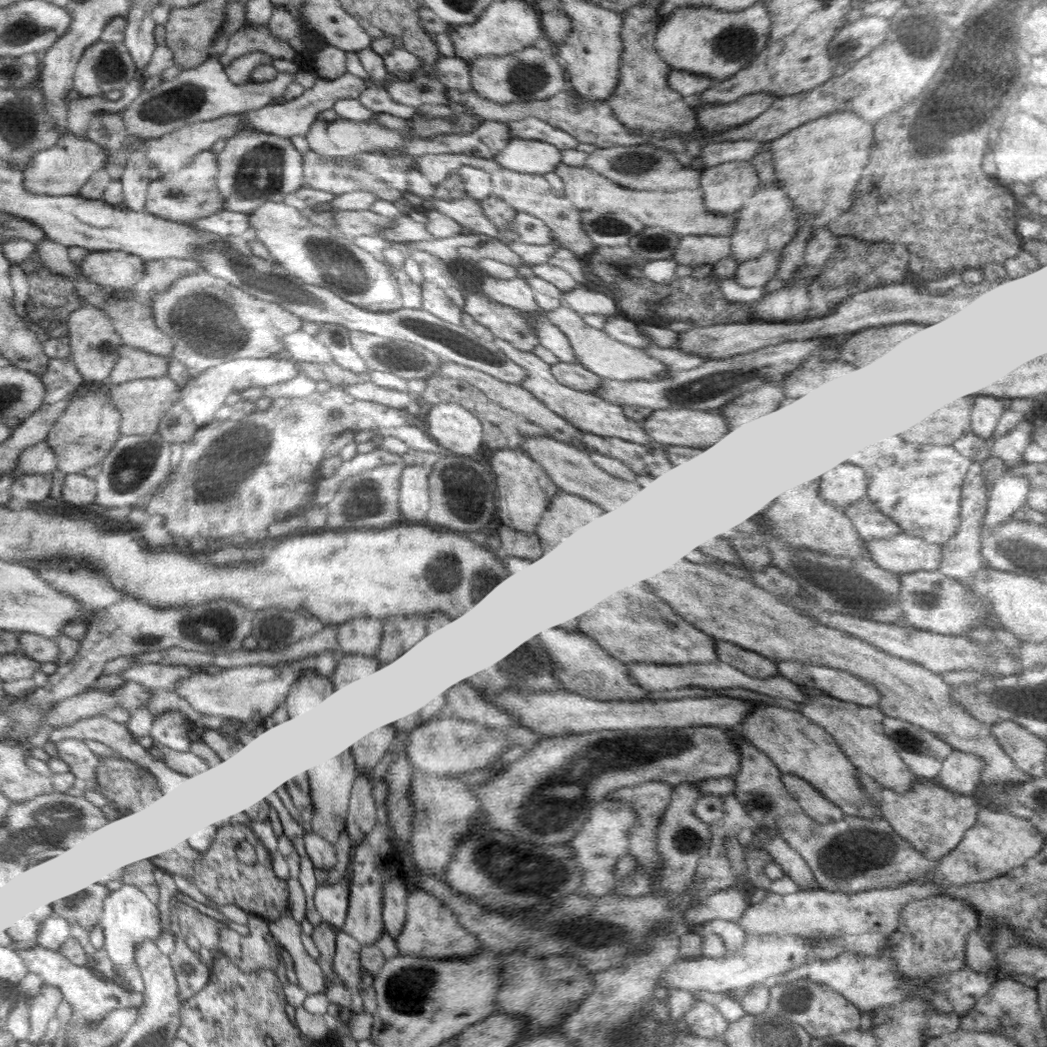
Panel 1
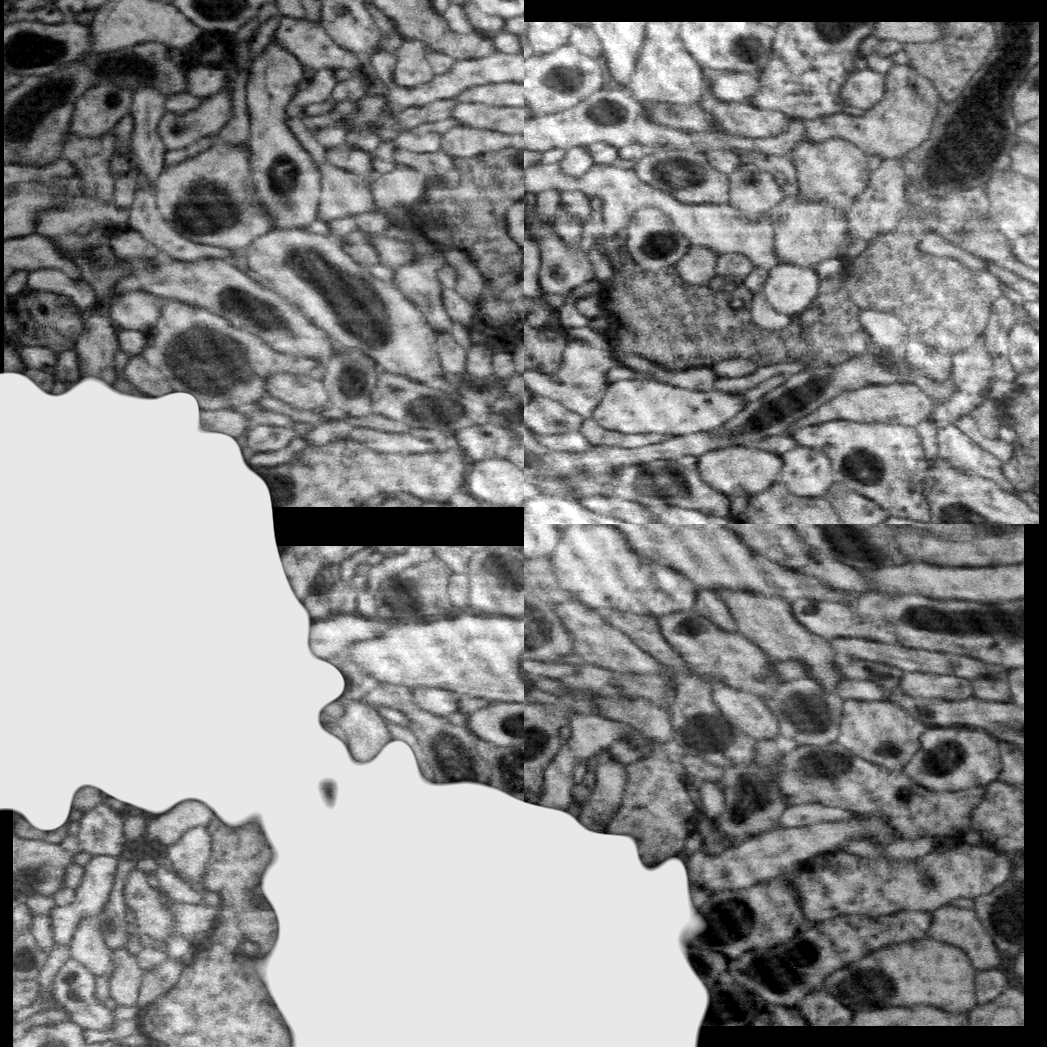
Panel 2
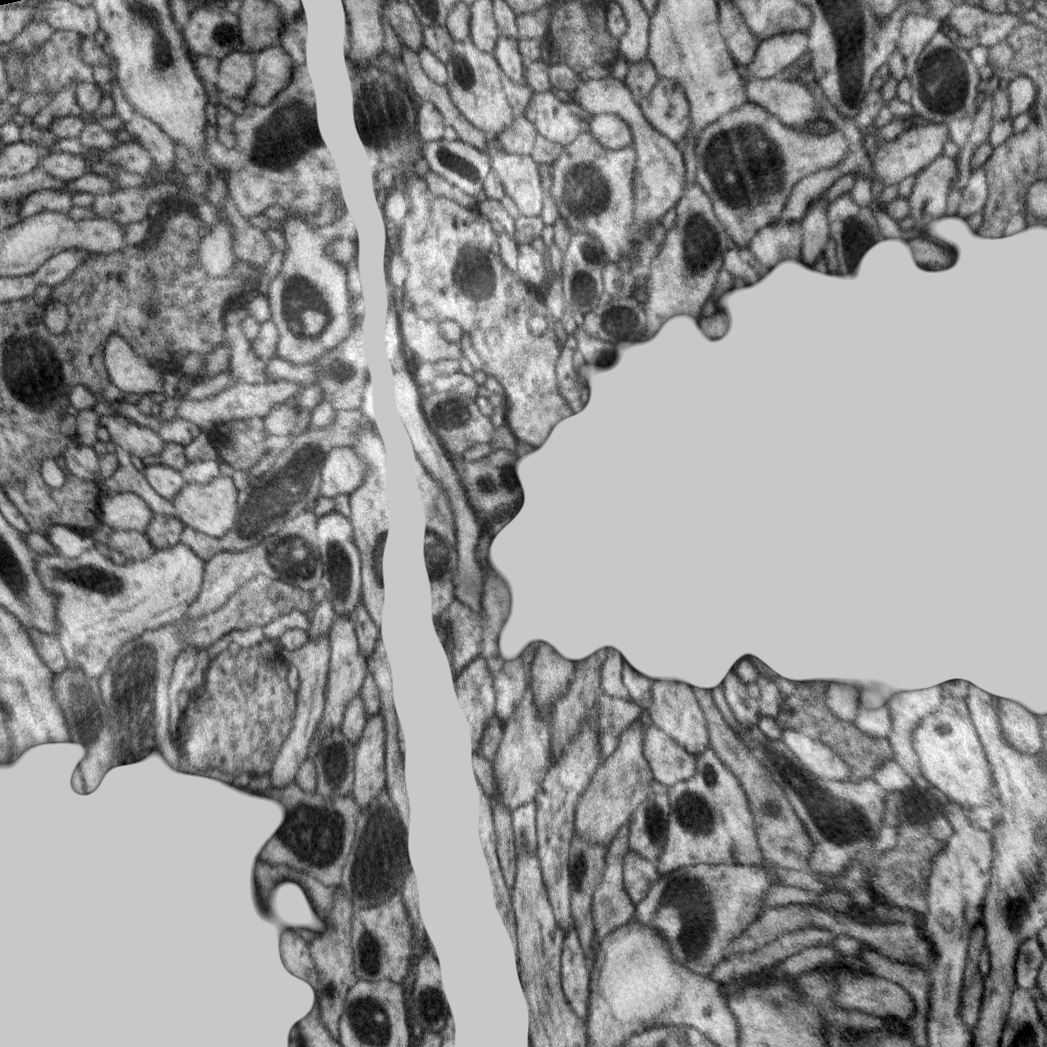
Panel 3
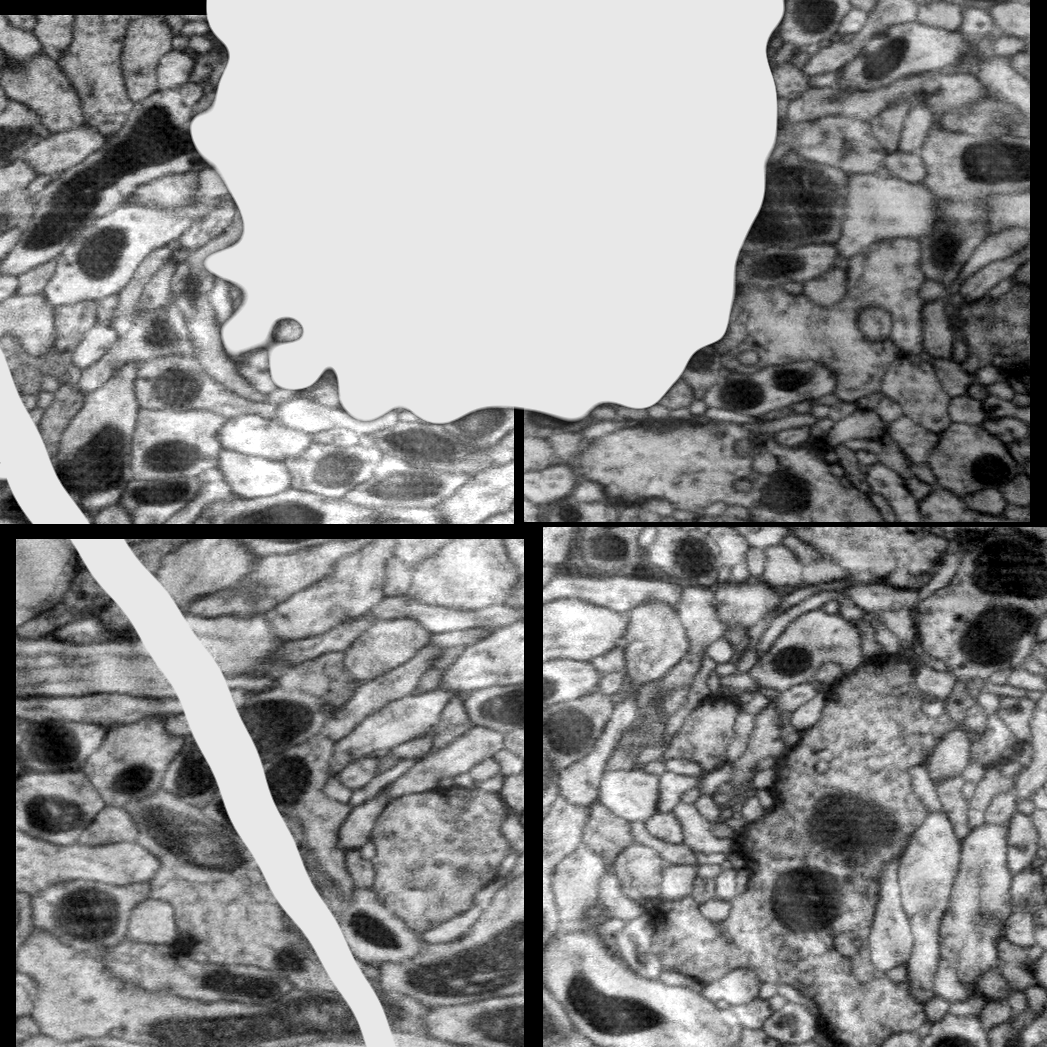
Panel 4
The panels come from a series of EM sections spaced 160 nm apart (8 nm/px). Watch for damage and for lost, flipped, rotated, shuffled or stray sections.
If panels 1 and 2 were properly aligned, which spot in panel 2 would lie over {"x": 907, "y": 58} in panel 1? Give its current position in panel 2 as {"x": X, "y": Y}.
{"x": 904, "y": 119}

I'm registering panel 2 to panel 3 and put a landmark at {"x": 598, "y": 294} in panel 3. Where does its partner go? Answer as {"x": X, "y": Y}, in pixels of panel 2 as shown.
{"x": 319, "y": 377}

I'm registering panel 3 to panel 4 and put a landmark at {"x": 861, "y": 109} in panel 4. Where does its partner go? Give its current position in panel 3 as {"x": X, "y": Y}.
{"x": 831, "y": 82}

